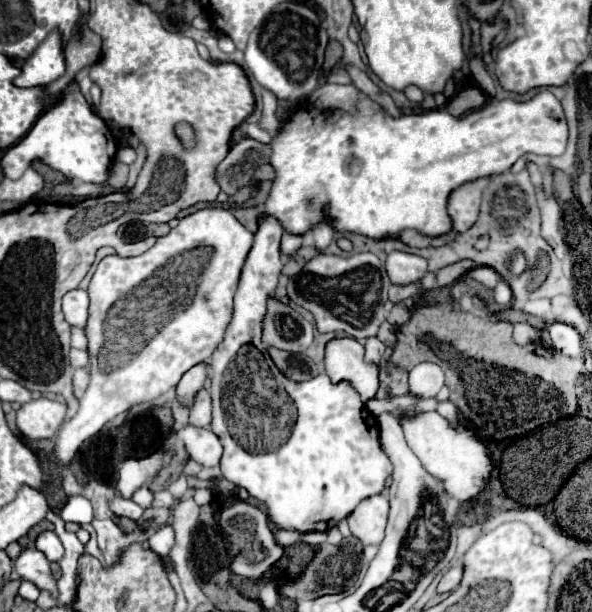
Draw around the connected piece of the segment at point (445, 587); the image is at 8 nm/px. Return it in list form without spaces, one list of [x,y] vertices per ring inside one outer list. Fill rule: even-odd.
[[[461,564],[449,568],[449,570],[443,574],[443,578],[439,580],[439,584],[437,584],[437,592],[439,592],[439,594],[443,594],[443,592],[451,592],[451,590],[459,584],[461,574],[463,574],[463,566],[461,566]]]

